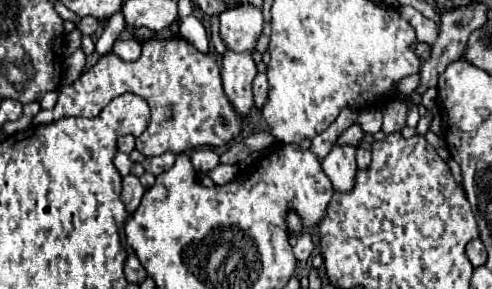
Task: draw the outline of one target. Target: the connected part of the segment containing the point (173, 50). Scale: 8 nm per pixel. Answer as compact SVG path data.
M173 35L171 39L143 41L141 57L131 63L123 61L115 53L105 53L75 83L61 87L53 111L41 109L33 123L51 123L73 113L81 117L95 117L107 105L107 101L123 93L143 97L151 109L151 121L137 137L137 149L145 157L157 157L165 151L179 155L197 147L223 147L241 133L241 117L233 111L223 93L217 59L211 53L199 53L179 35Z

